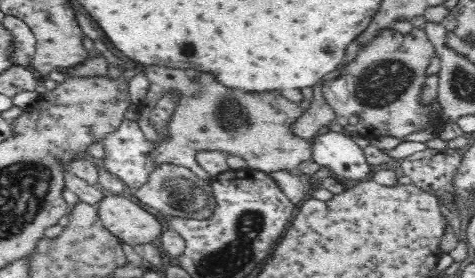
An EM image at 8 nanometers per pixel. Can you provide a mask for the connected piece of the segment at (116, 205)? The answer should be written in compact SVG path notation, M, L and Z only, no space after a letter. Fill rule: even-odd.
M109 196L99 204L99 218L111 234L131 246L147 246L163 236L163 224L129 200L129 196Z

